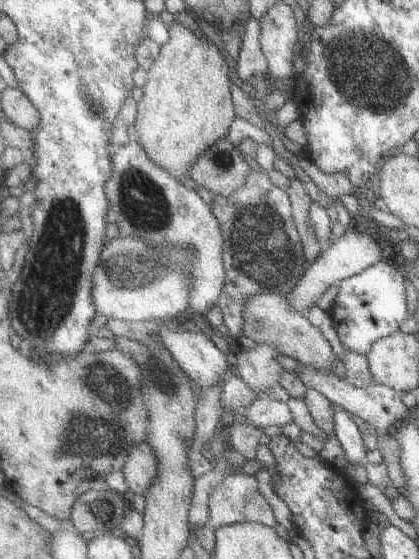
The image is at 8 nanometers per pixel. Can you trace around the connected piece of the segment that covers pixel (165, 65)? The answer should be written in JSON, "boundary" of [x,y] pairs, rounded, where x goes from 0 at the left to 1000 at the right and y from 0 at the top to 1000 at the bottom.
{"boundary":[[[425,38],[401,52],[403,75],[384,82],[375,111],[351,125],[344,170],[327,184],[329,206],[313,227],[317,250],[351,268],[351,279],[432,327],[456,318],[456,299],[489,268],[537,249],[566,204],[551,179],[547,118],[527,89]]]}

